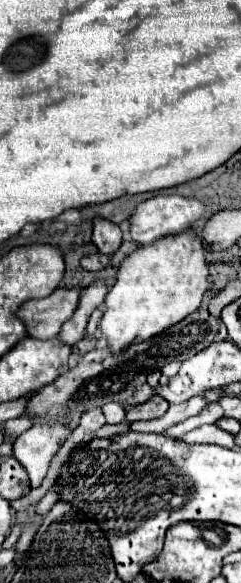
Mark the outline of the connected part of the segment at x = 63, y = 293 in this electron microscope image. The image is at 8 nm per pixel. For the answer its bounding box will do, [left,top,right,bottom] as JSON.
[19,288,79,340]

